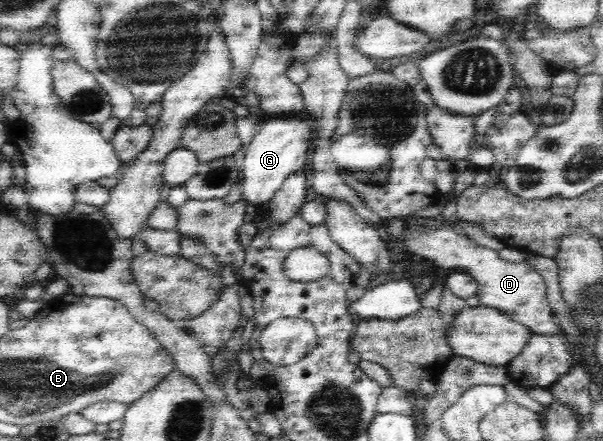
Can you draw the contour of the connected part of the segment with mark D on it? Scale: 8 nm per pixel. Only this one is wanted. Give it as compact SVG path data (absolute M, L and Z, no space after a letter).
M456 225L436 231L415 231L409 233L405 230L402 237L405 250L414 254L421 254L441 268L460 268L475 279L477 283L475 296L481 305L500 310L533 334L555 335L563 333L553 310L547 301L547 286L539 272L531 267L527 260L523 262L507 262L501 255L488 247L478 245L464 235Z

